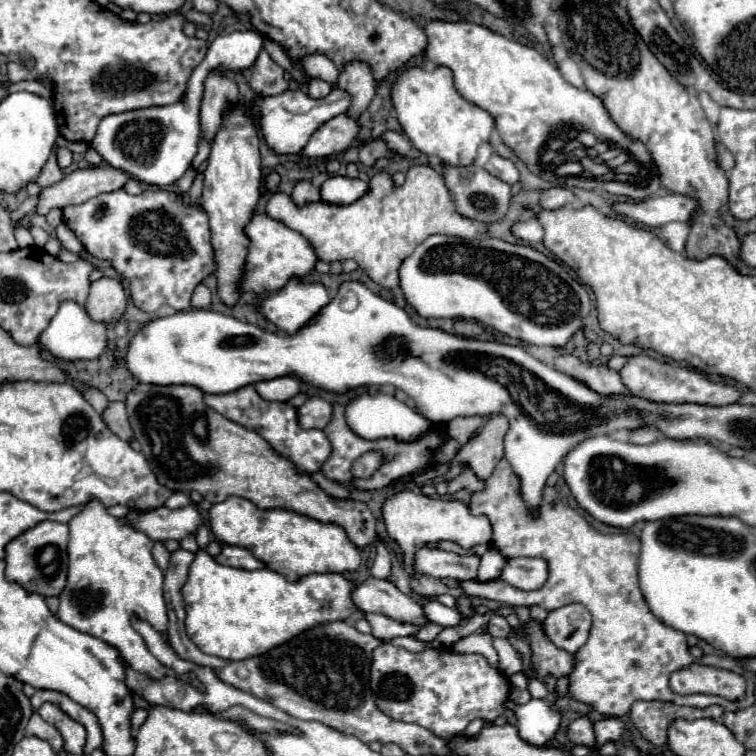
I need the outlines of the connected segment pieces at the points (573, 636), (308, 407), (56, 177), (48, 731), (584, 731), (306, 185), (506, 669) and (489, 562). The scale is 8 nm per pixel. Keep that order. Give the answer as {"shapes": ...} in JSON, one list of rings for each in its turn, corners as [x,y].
{"shapes":[[[[570,603],[566,607],[554,609],[544,619],[544,631],[552,643],[572,655],[588,641],[590,627],[590,611],[580,603]]],[[[308,397],[298,409],[298,423],[304,429],[324,429],[332,417],[332,405],[322,397]]],[[[54,145],[54,153],[50,155],[48,163],[44,165],[42,173],[40,173],[38,179],[36,179],[36,183],[38,183],[42,189],[44,189],[44,187],[50,187],[50,185],[54,185],[54,183],[60,183],[60,181],[64,179],[64,171],[58,167],[58,161],[56,161],[56,151],[58,151],[58,145]]],[[[34,713],[34,715],[30,717],[30,723],[28,723],[28,727],[26,727],[26,735],[34,735],[34,737],[40,737],[40,739],[48,741],[56,753],[62,751],[64,741],[62,741],[60,731],[58,731],[54,725],[46,723],[38,713]]],[[[578,717],[574,719],[568,729],[566,729],[566,737],[572,743],[582,743],[592,747],[594,745],[594,731],[592,731],[592,721],[588,717]]],[[[300,181],[292,191],[292,201],[302,207],[306,203],[314,203],[320,199],[320,189],[314,187],[310,181]]],[[[492,639],[492,643],[494,643],[494,649],[498,651],[498,661],[500,661],[498,669],[502,671],[502,675],[510,677],[522,671],[522,661],[518,659],[516,649],[510,645],[508,639]]],[[[488,549],[484,555],[482,555],[482,561],[480,561],[480,569],[478,569],[478,579],[486,581],[486,579],[496,579],[502,571],[502,565],[506,563],[504,555],[498,551],[498,549]]]]}

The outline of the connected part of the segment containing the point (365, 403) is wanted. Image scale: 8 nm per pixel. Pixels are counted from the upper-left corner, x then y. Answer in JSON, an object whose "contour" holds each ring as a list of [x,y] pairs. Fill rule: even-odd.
{"contour":[[[362,393],[354,397],[352,401],[348,401],[344,415],[346,415],[348,427],[362,439],[370,439],[370,441],[388,437],[388,439],[410,443],[414,439],[420,439],[432,429],[432,423],[426,417],[422,417],[416,409],[408,407],[406,403],[398,401],[394,395],[386,395],[386,393],[374,393],[374,395]]]}

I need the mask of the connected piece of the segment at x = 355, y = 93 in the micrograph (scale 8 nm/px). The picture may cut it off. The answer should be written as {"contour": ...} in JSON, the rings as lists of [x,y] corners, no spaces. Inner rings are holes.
{"contour":[[[352,61],[340,73],[338,89],[344,89],[352,97],[348,115],[352,119],[358,119],[368,109],[368,105],[376,93],[376,81],[374,81],[372,71],[366,63]]]}

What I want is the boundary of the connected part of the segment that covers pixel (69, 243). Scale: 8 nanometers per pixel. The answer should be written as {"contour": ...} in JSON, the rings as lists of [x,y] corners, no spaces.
{"contour":[[[60,223],[60,225],[56,227],[56,235],[58,235],[58,241],[60,241],[68,251],[72,251],[72,253],[76,253],[76,255],[80,255],[80,253],[84,251],[82,243],[78,241],[78,237],[76,237],[64,223]]]}

